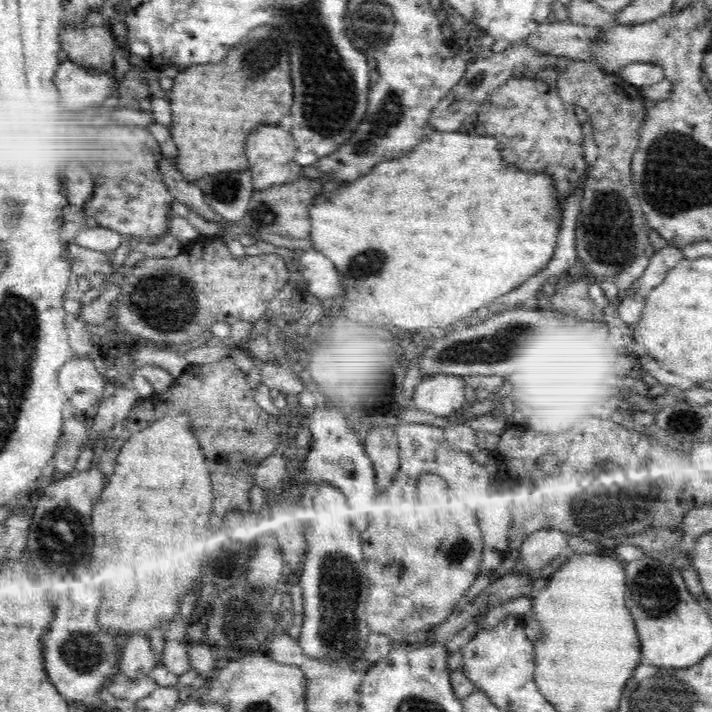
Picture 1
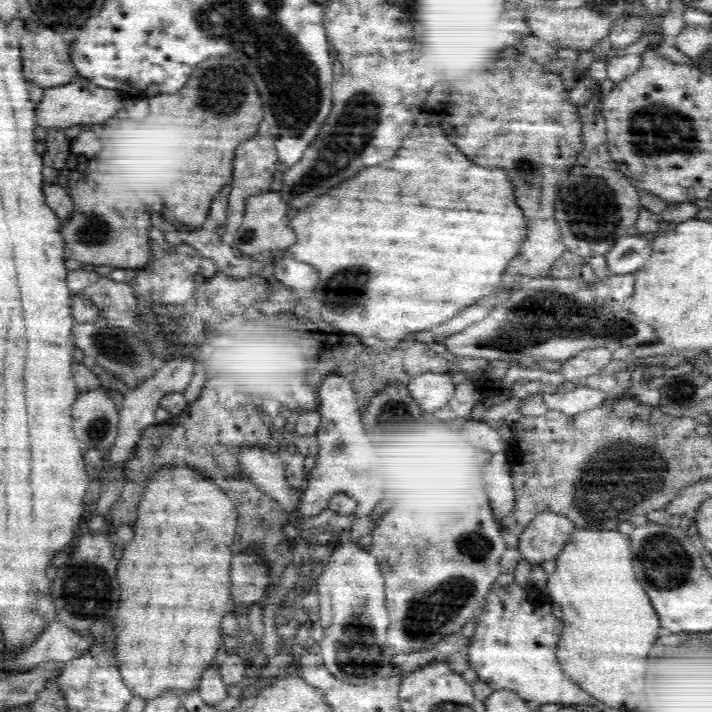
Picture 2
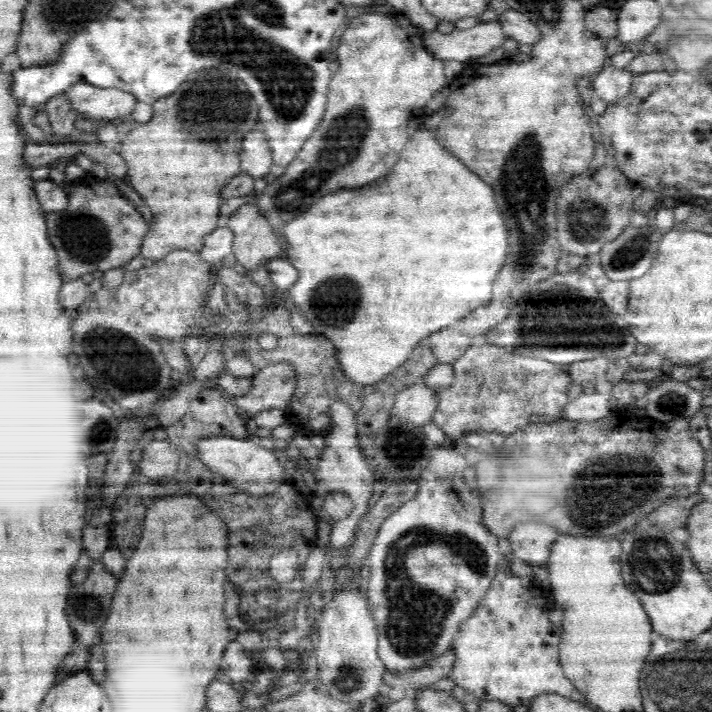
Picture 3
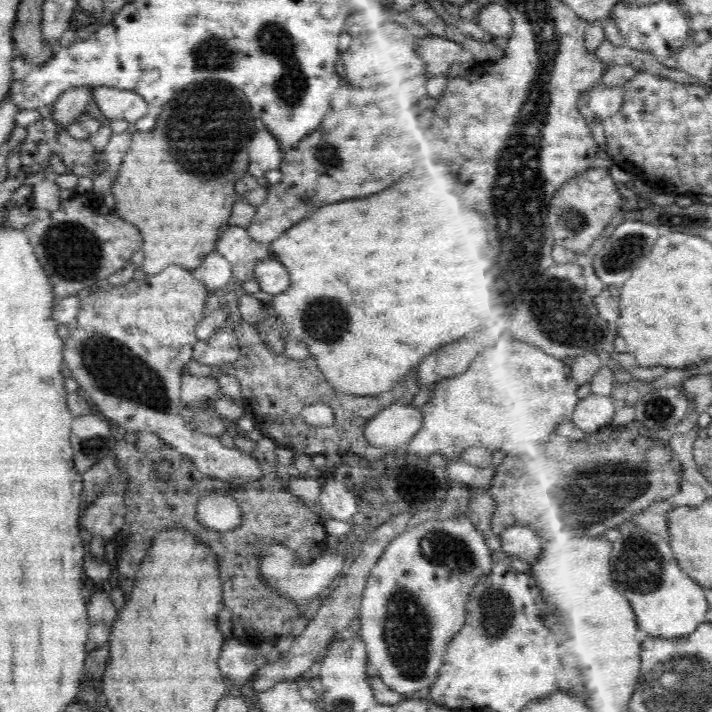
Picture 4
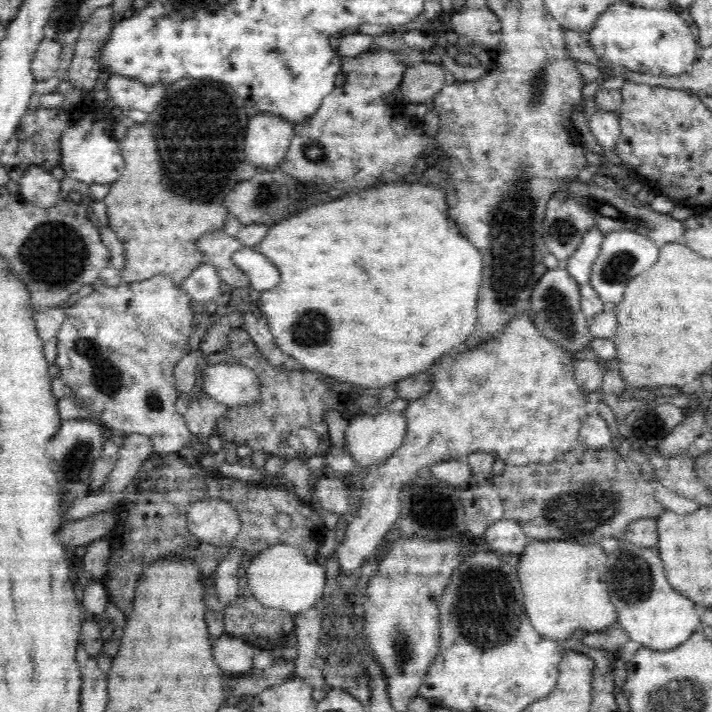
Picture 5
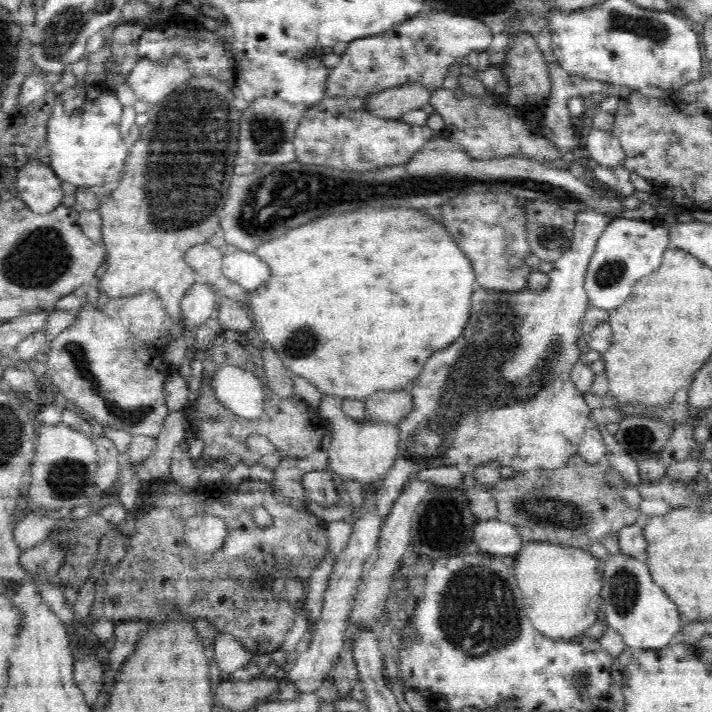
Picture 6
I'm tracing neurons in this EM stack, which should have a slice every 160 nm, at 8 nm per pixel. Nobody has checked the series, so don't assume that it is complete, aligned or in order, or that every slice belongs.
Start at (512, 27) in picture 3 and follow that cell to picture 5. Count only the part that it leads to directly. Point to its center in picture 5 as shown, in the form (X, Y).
(483, 26)

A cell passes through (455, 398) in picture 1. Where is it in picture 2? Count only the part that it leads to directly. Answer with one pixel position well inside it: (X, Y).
(431, 391)

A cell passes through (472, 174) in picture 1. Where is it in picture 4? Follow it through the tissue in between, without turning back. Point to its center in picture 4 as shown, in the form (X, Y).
(377, 283)

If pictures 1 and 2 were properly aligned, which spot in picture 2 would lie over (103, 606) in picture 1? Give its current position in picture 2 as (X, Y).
(129, 636)

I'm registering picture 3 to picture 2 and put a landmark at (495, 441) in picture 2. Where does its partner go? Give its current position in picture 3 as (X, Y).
(495, 441)

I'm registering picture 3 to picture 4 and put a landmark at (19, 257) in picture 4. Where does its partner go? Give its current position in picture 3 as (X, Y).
(17, 252)

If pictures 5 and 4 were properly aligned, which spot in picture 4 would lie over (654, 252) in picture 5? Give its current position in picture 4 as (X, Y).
(652, 247)

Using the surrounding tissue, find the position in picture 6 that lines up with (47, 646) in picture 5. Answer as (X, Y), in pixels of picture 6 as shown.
(47, 646)

